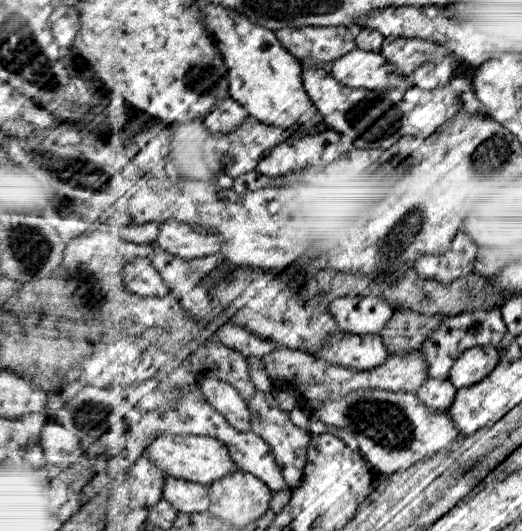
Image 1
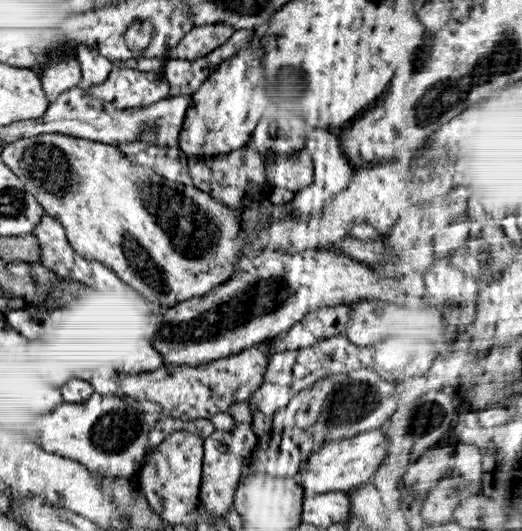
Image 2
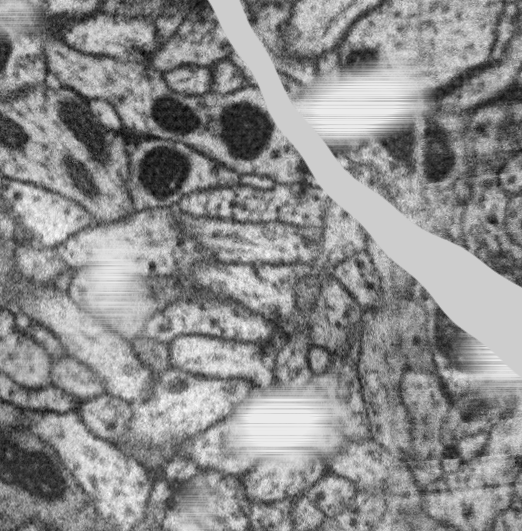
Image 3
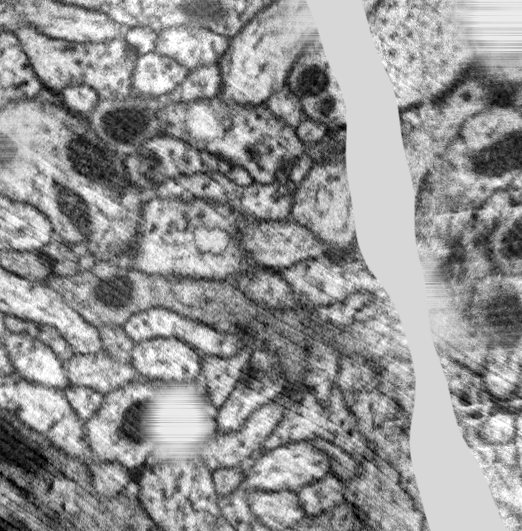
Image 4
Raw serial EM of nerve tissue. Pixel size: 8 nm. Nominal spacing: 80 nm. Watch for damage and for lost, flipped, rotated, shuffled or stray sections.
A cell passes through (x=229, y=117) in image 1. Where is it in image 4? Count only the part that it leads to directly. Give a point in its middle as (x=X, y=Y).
(x=284, y=104)

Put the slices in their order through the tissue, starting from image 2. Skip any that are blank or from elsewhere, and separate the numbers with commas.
2, 1, 4, 3

